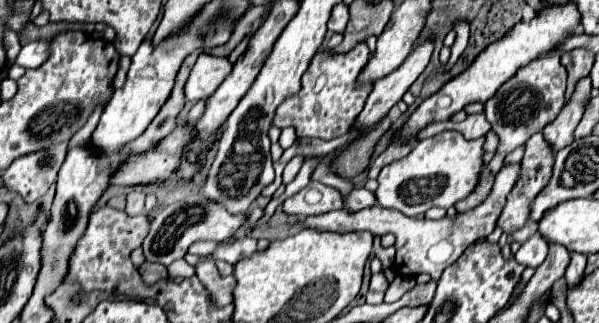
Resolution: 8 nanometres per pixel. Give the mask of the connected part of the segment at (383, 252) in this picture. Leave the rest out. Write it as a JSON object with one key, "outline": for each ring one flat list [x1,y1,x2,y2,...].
{"outline":[[376,236,374,237,373,241,373,249,374,254,381,260,381,263,383,265,382,271,384,271,387,268,391,268,394,265,395,260,395,253,396,249,394,246,390,246,388,248,383,248,381,246,381,237]]}

